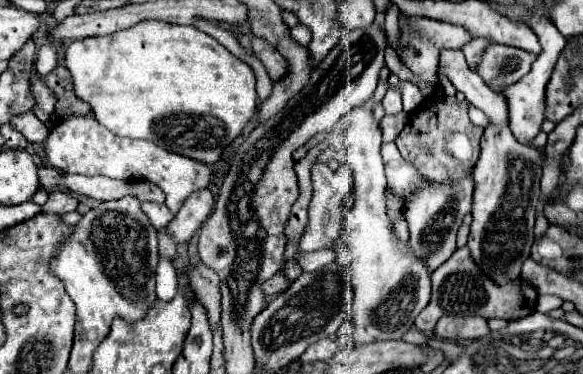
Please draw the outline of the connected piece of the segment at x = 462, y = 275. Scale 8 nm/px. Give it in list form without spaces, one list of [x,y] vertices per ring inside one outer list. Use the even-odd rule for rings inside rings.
[[[468,247],[456,249],[456,253],[446,263],[442,263],[436,271],[432,271],[430,281],[432,281],[432,299],[414,321],[414,325],[424,333],[434,331],[438,319],[444,315],[462,315],[462,317],[480,315],[484,319],[498,317],[498,319],[514,321],[536,311],[538,293],[534,291],[534,287],[530,287],[526,281],[506,283],[506,285],[492,283],[472,261]]]

